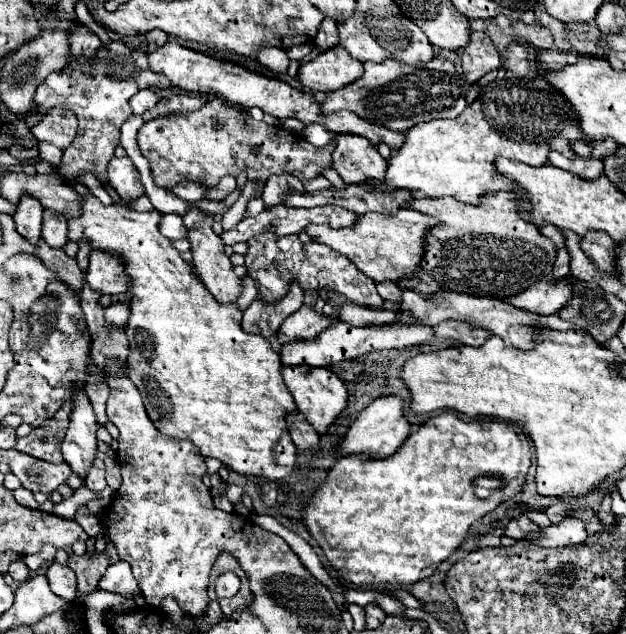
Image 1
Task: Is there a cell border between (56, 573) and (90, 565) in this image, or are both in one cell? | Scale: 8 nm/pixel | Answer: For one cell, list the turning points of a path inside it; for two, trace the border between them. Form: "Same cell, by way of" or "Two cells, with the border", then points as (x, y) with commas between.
Two cells, with the border (67, 565), (69, 568), (72, 568), (75, 571), (75, 574), (77, 575), (77, 588), (79, 589), (81, 596)

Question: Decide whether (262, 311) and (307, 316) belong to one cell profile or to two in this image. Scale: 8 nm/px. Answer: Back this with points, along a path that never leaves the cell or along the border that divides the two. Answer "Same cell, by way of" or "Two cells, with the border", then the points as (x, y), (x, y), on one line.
Two cells, with the border (276, 336), (279, 333), (279, 328), (283, 325), (283, 322), (289, 316), (291, 316), (291, 314), (298, 312), (299, 308), (302, 308), (304, 306)

